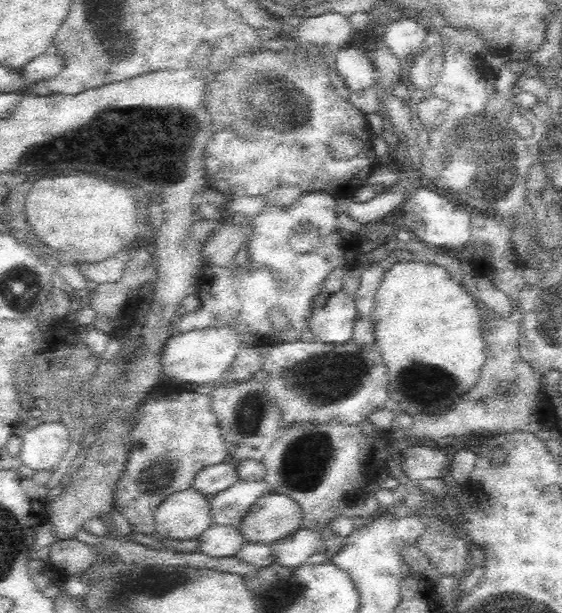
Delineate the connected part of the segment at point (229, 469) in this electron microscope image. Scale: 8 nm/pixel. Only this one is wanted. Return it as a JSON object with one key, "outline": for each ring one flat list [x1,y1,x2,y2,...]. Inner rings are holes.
{"outline":[[229,460,221,464,212,464,212,466,198,472,191,488,209,498,214,494,218,494,218,492,227,490,236,482,239,482,238,472,234,462]]}

